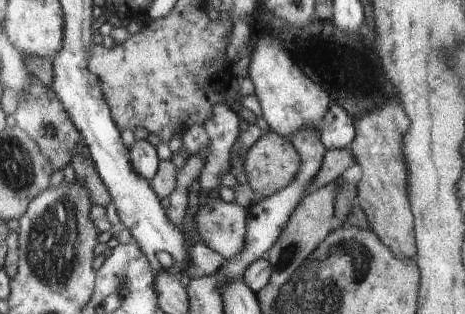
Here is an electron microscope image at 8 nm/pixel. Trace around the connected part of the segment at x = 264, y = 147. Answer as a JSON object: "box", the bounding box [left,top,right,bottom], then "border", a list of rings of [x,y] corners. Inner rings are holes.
{"box":[243,131,301,198],"border":[[[267,131],[247,150],[243,163],[247,183],[254,191],[256,198],[266,198],[275,195],[279,189],[287,187],[289,183],[293,183],[295,175],[299,173],[301,157],[289,138]]]}

